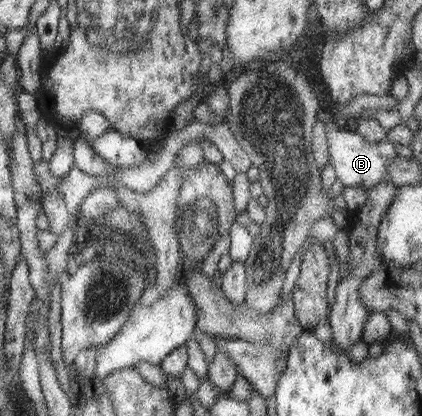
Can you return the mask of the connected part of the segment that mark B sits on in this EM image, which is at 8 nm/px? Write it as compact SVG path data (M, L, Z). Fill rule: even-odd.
M323 121L328 127L328 139L330 150L330 162L335 169L336 178L340 180L343 187L373 188L384 182L390 182L389 165L399 158L397 145L391 139L385 139L382 143L370 143L360 135L358 131L343 131L334 121Z

